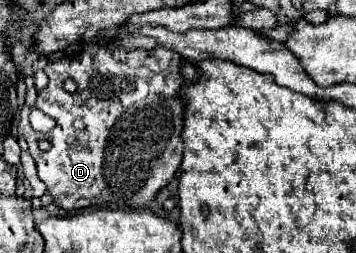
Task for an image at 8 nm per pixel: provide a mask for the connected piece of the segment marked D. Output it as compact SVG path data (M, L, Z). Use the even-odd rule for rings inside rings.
M88 46L76 58L50 62L44 72L50 84L38 92L34 108L56 120L56 126L46 134L52 142L48 152L38 148L42 134L32 130L28 116L30 106L20 110L18 132L28 142L28 152L36 160L38 176L46 184L54 202L66 210L88 208L90 204L120 204L138 208L150 202L162 190L182 162L182 128L184 106L182 96L184 76L180 72L184 58L168 48L152 50L118 50L104 46ZM138 68L152 68L152 92L138 98L134 92ZM66 78L74 78L78 90L68 94L62 88ZM122 96L136 96L136 102L122 102Z

